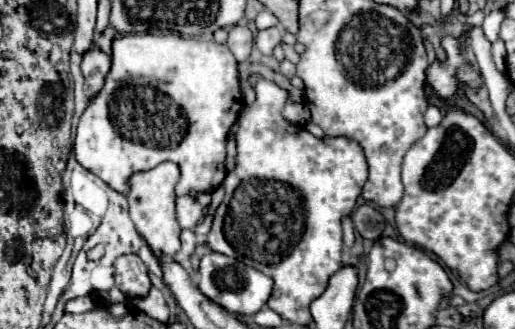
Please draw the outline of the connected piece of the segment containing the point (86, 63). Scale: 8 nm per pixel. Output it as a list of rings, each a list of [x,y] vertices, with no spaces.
[[[92,45],[92,51],[88,51],[88,55],[84,55],[82,61],[82,75],[90,87],[90,99],[94,99],[102,91],[108,71],[110,71],[110,57],[102,53],[96,45]]]

